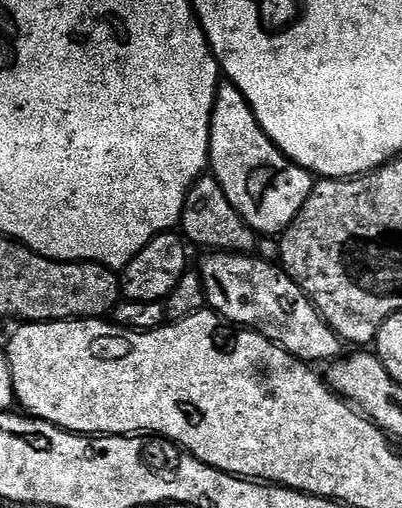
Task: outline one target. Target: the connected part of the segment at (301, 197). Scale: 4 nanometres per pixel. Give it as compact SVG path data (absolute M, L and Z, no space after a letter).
M219 83L214 113L210 119L209 171L218 179L228 202L256 234L274 238L286 231L308 202L316 180L307 168L289 160L264 134L244 94L234 84Z

